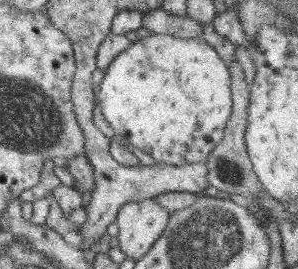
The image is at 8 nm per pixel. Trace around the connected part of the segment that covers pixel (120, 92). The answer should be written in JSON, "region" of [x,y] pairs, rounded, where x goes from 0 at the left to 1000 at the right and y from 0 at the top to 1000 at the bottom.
{"region":[[[513,123],[450,160],[349,260],[326,387],[386,494],[497,569],[534,606],[624,613],[691,599],[748,520],[782,424],[785,349],[772,249],[701,156],[671,141]]]}

